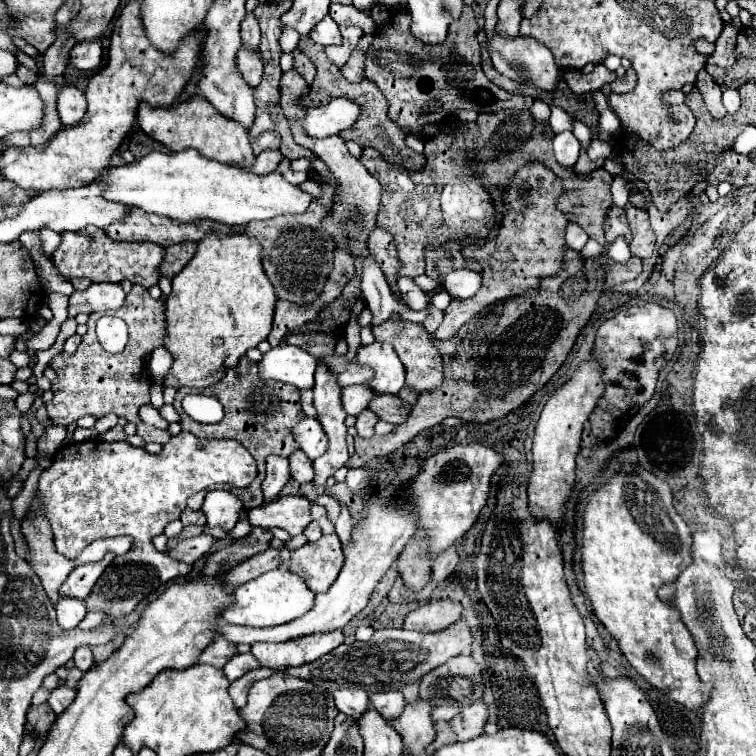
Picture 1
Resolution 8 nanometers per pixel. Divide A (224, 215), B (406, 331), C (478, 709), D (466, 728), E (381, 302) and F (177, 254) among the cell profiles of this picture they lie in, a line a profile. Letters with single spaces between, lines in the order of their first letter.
A
B
C D
E
F

